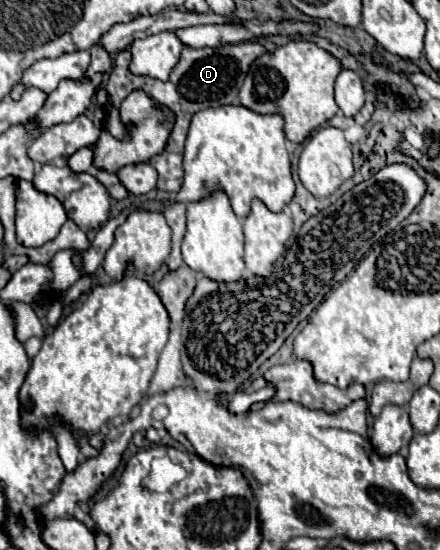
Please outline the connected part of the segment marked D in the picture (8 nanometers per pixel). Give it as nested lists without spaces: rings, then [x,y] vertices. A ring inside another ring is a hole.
[[[240,42],[240,44],[224,44],[218,48],[190,48],[186,46],[182,50],[182,56],[178,64],[172,68],[172,74],[166,82],[148,78],[148,76],[136,76],[130,72],[132,54],[128,50],[118,52],[114,58],[114,68],[108,76],[108,82],[104,84],[104,90],[108,94],[108,102],[104,104],[104,130],[108,130],[118,140],[128,140],[130,132],[128,126],[120,120],[120,106],[126,100],[126,96],[134,90],[144,90],[158,106],[168,108],[174,114],[174,126],[168,138],[168,144],[162,154],[156,154],[150,164],[158,170],[158,190],[176,194],[182,188],[184,182],[184,168],[182,168],[182,154],[184,154],[184,140],[188,134],[190,118],[194,112],[204,108],[216,108],[226,104],[238,104],[238,92],[244,82],[244,76],[248,72],[248,66],[264,52],[266,48],[260,42]]]

